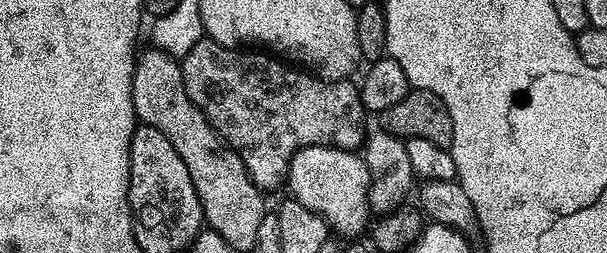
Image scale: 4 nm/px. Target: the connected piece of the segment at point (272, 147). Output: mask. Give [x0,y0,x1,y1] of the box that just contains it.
[181,37,365,192]

